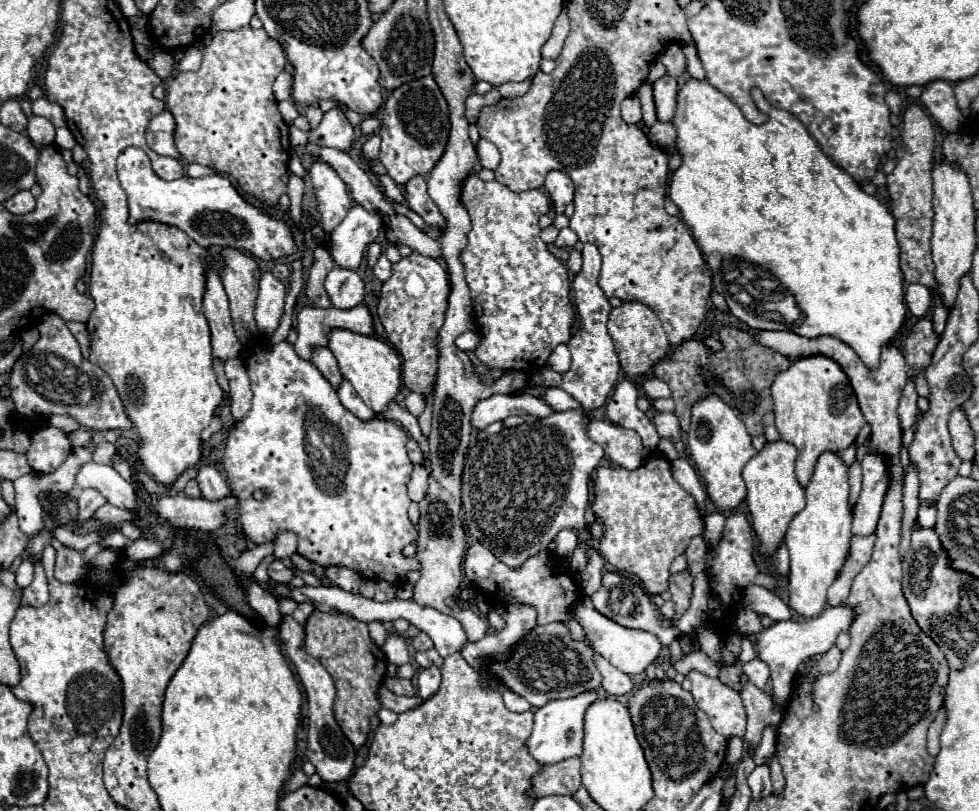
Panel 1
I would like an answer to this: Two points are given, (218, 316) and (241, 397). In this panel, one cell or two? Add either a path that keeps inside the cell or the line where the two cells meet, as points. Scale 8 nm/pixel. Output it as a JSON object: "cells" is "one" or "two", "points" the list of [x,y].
{"cells":"two","points":[[224,363],[227,360],[230,360],[231,358],[241,357]]}

